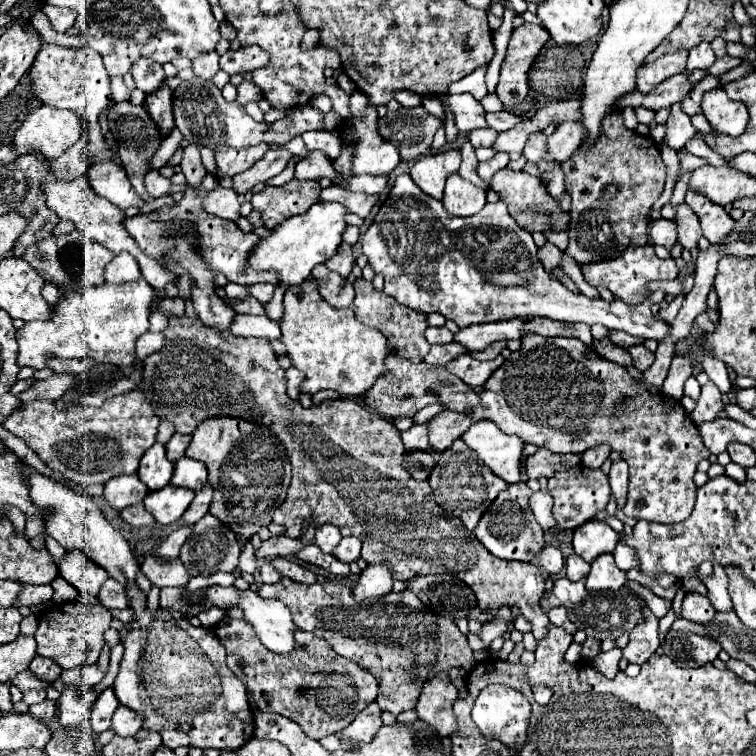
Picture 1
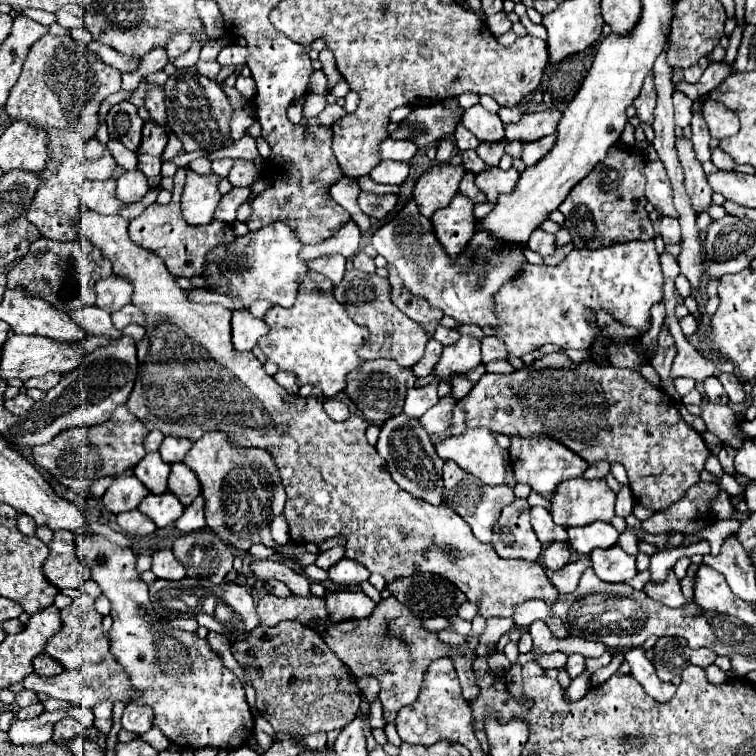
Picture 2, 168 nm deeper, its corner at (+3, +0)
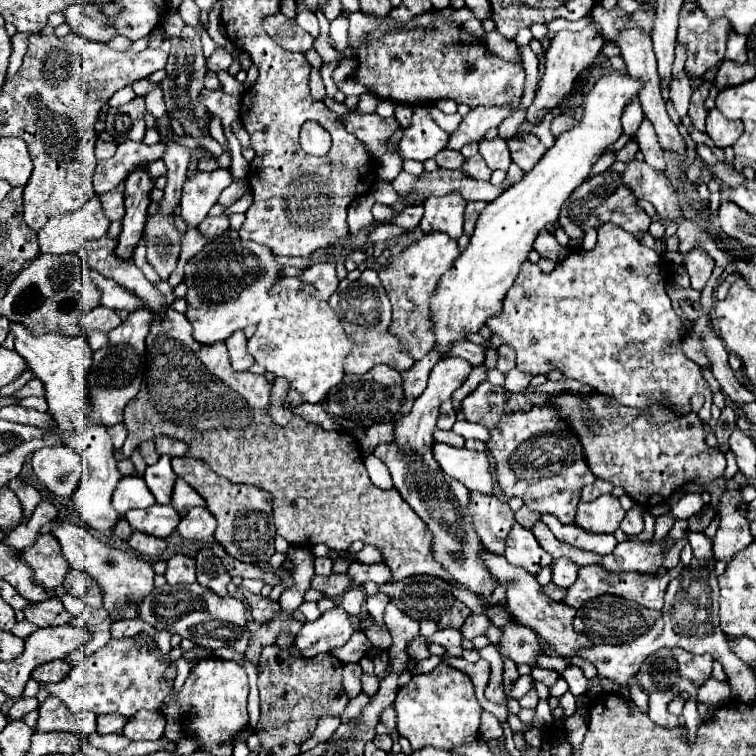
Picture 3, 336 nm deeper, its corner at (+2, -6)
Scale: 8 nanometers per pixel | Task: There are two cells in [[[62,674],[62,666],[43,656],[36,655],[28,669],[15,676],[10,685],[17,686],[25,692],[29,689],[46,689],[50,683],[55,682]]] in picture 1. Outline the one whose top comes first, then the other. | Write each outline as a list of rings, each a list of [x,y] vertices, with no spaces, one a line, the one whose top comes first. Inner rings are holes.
[[[36,655],[31,663],[29,663],[28,670],[42,682],[53,683],[62,674],[62,666],[51,660],[50,658],[44,658],[43,656]]]
[[[26,669],[24,672],[21,672],[19,675],[15,676],[15,679],[11,680],[10,685],[17,686],[19,690],[25,692],[29,689],[46,689],[50,686],[50,683],[38,680],[30,670]]]

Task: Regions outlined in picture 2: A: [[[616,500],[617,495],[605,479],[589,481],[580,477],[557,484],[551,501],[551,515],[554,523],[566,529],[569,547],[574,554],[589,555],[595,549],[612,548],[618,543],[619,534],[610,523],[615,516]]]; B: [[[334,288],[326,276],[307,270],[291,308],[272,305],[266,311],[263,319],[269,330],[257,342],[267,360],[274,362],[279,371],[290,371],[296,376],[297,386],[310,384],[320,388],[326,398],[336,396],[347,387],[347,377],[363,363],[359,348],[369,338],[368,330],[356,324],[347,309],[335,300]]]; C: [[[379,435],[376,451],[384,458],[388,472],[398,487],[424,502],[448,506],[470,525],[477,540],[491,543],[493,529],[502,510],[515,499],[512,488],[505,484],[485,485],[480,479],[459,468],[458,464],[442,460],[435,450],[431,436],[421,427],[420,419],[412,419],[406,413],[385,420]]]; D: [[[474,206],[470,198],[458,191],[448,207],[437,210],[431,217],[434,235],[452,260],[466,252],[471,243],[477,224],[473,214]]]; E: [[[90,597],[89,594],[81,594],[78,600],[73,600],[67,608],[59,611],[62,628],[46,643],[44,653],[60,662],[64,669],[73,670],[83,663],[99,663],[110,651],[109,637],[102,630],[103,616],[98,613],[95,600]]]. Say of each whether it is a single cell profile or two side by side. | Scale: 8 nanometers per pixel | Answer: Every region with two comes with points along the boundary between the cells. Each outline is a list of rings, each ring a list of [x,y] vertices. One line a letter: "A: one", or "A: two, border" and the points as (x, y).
A: two, border (609, 523), (596, 520), (582, 526), (569, 526), (566, 529)
B: one
C: two, border (445, 461), (442, 468), (443, 504)
D: one
E: one

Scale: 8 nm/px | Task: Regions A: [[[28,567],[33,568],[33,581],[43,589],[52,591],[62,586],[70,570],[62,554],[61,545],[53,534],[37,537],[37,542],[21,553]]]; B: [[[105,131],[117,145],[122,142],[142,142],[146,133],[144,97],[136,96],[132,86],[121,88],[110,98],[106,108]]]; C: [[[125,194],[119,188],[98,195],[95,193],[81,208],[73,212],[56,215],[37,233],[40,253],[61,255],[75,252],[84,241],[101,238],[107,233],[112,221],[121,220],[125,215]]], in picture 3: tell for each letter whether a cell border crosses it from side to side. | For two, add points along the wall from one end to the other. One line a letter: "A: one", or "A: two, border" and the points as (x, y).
A: one
B: two, border (136, 96), (120, 105), (109, 106)
C: two, border (100, 195), (102, 208), (112, 220)

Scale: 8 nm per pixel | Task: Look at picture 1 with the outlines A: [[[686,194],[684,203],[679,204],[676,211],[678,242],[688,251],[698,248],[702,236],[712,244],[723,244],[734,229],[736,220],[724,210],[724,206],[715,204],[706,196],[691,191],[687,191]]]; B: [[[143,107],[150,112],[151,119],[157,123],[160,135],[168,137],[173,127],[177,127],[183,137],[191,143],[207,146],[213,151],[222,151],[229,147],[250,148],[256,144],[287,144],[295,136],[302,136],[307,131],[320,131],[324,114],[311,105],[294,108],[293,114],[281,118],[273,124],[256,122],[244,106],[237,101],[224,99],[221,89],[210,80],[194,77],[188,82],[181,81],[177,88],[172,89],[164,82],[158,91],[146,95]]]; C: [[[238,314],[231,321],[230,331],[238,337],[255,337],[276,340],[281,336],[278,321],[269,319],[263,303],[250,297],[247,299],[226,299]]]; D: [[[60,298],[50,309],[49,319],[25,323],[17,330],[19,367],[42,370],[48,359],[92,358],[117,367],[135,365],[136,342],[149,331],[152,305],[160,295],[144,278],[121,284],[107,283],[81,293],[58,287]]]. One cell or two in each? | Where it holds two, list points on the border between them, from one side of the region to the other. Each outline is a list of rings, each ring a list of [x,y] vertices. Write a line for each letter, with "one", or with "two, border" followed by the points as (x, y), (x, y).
A: two, border (684, 203), (698, 218), (703, 235)
B: two, border (172, 89), (171, 109), (175, 125)
C: two, border (238, 315), (240, 313), (265, 315)
D: one

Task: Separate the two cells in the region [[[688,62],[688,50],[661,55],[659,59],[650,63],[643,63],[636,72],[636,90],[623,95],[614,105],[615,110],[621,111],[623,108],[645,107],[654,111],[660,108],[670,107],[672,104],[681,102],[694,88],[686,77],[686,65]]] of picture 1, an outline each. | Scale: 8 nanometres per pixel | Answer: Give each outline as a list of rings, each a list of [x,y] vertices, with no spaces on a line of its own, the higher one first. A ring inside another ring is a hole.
[[[688,50],[661,55],[659,59],[650,63],[643,63],[636,72],[636,89],[646,94],[656,85],[663,83],[675,74],[686,72]]]
[[[686,72],[675,74],[663,83],[656,85],[653,90],[644,94],[636,89],[623,95],[614,105],[615,110],[621,111],[623,108],[631,106],[632,108],[645,107],[654,111],[660,108],[670,107],[672,104],[681,102],[687,97],[694,86],[688,81]]]

